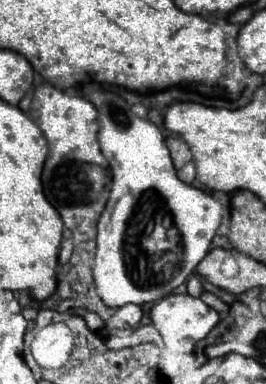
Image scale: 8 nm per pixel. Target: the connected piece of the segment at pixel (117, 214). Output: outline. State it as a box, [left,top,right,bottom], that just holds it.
[82,80,224,308]

